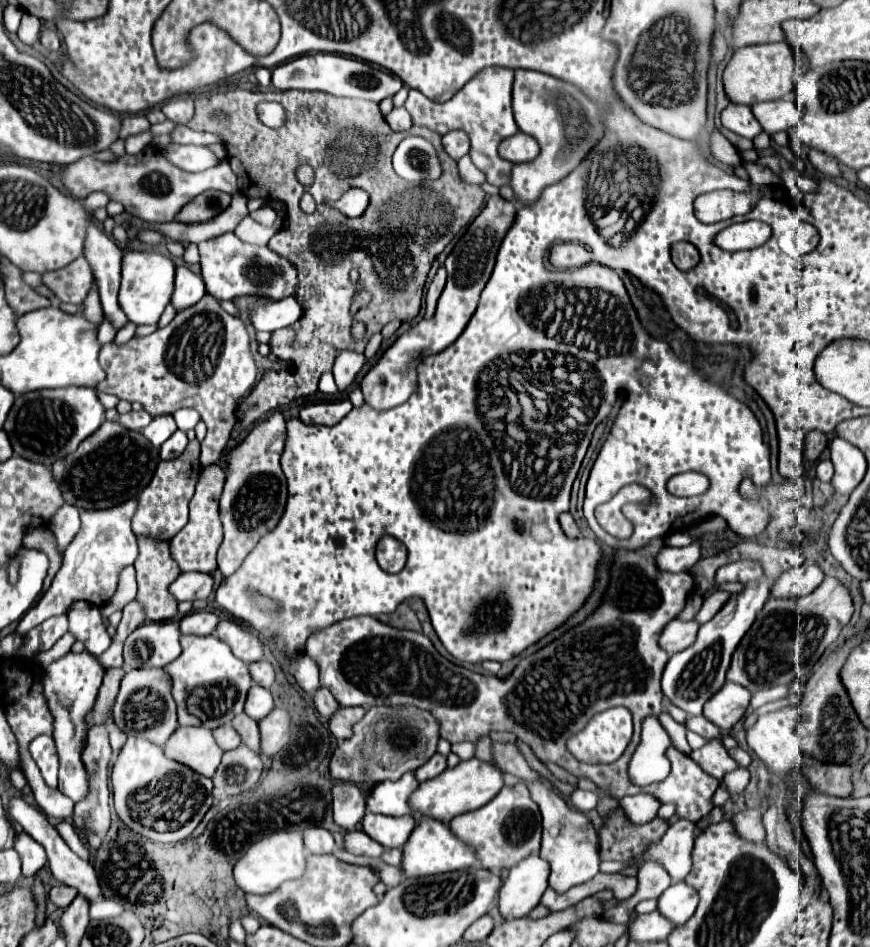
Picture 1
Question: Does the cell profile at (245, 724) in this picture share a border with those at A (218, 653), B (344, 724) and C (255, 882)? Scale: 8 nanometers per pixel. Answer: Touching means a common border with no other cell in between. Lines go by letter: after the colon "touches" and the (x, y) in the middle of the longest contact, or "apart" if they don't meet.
A: touches (235, 716)
B: apart
C: apart

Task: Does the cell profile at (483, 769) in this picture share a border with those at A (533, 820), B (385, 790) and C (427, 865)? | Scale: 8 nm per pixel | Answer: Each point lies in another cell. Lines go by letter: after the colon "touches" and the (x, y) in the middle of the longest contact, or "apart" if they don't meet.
A: touches (478, 807)
B: touches (409, 797)
C: touches (433, 818)

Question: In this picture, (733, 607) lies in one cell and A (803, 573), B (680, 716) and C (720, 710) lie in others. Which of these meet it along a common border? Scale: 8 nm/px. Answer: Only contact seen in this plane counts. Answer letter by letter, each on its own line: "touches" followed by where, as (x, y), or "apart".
A: touches (770, 588)
B: touches (676, 705)
C: touches (713, 695)

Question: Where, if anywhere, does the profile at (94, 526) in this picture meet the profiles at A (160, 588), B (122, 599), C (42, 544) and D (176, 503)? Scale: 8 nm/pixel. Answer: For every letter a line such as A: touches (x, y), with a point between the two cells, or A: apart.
A: touches (137, 549)
B: touches (117, 584)
C: touches (55, 574)
D: touches (132, 517)

